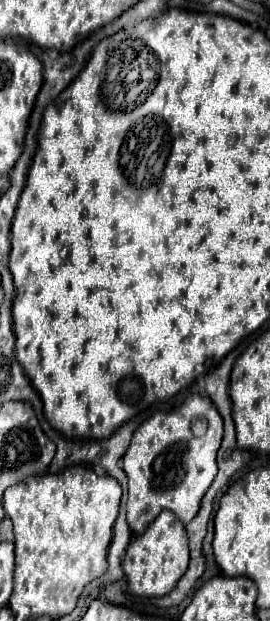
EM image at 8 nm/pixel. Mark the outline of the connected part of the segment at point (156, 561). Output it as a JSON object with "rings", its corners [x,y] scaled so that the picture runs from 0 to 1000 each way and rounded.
{"rings":[[[600,821],[600,828],[548,847],[548,853],[481,873],[452,918],[474,931],[474,950],[504,960],[607,960],[622,957],[652,937],[681,928],[696,915],[696,863],[681,844],[630,828],[630,821]]]}

